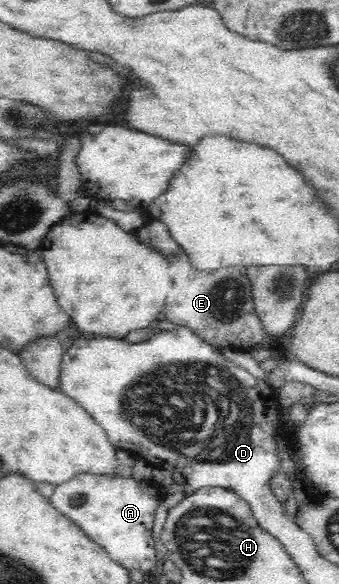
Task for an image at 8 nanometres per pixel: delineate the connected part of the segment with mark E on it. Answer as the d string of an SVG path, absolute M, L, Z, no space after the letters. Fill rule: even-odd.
M150 219L136 230L144 245L148 245L171 255L169 272L173 278L173 287L166 298L166 319L177 326L188 326L198 336L214 347L249 347L253 349L264 338L261 324L254 307L252 284L246 277L246 267L220 267L214 271L194 269L190 259L184 255L182 247L172 239L168 226L159 219Z

